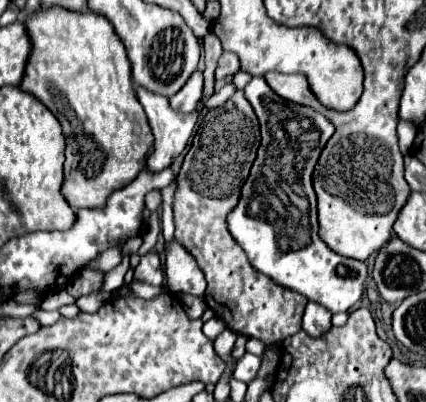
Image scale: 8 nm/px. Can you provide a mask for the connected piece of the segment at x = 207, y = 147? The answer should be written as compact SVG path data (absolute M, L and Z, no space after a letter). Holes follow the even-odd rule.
M237 90L222 107L210 109L202 117L192 147L184 157L180 177L176 177L178 189L174 193L172 209L176 241L196 259L206 275L208 291L204 301L208 307L228 325L228 329L272 345L302 329L306 299L298 299L294 291L276 285L270 277L250 267L242 247L232 239L224 223L226 213L236 205L240 187L248 179L258 147L258 117L244 97L244 91ZM224 107L228 107L228 115L224 115Z

